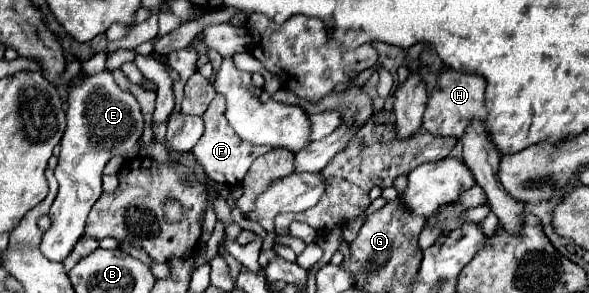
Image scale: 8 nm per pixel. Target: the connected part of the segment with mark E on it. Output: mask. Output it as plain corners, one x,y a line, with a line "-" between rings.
107,70
93,76
83,76
79,78
79,82
71,82
65,114
67,128
61,138
61,154
59,164
55,168
55,178
59,180
59,194
49,212
53,224
41,240
43,256
55,262
63,262
77,244
77,240
83,236
87,214
103,194
101,178
105,164
113,156
137,156
137,142
145,126
137,98
131,92
121,90
115,84
111,72

